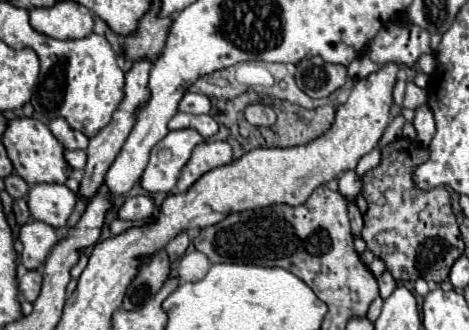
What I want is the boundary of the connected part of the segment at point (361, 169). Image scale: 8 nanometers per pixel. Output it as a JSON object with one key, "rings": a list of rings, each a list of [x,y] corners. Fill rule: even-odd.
{"rings":[[[376,147],[372,153],[368,153],[368,155],[364,155],[362,159],[360,159],[360,163],[358,163],[358,167],[356,167],[356,173],[358,175],[364,175],[366,171],[370,171],[370,169],[374,169],[374,167],[378,167],[380,165],[380,149]]]}

